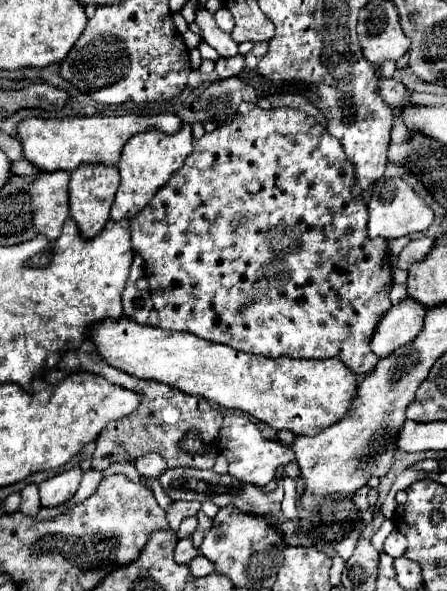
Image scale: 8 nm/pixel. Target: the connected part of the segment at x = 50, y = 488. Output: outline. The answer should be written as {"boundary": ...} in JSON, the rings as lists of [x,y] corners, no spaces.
{"boundary":[[[72,467],[60,475],[54,475],[50,479],[46,479],[42,485],[40,485],[40,501],[44,507],[54,507],[54,505],[60,505],[64,501],[68,501],[78,485],[80,485],[80,479],[82,479],[82,469],[80,467]]]}

